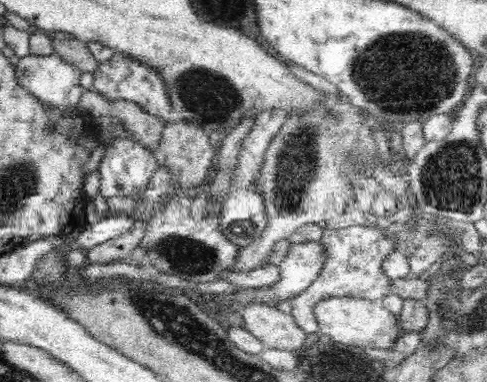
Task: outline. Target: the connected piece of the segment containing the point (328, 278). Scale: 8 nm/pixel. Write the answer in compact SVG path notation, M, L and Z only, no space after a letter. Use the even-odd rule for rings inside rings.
M354 225L340 230L325 229L321 241L329 250L329 259L323 271L316 280L290 298L291 315L299 329L304 334L318 332L316 319L310 312L310 306L315 301L322 300L324 296L358 296L380 302L386 294L390 293L391 280L382 271L382 262L391 250L395 249L394 243L386 239L384 235L366 225Z

